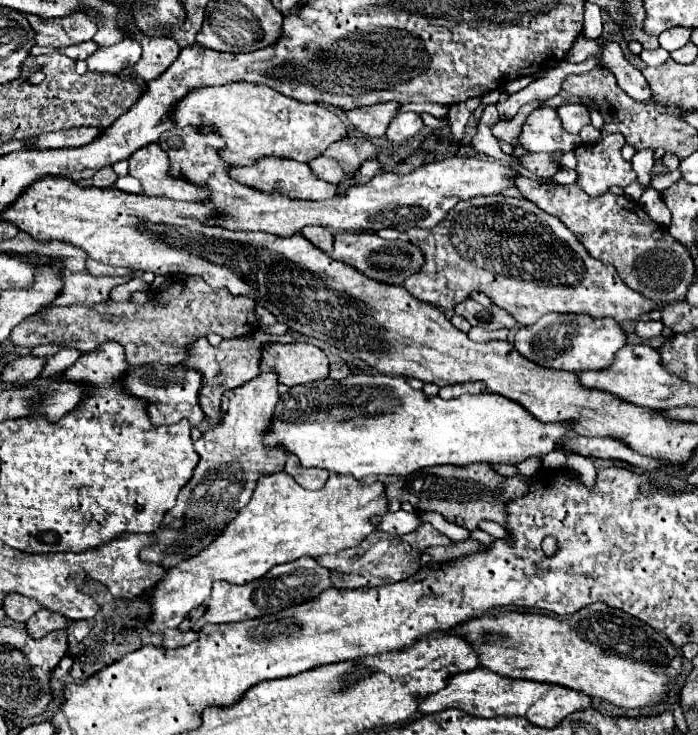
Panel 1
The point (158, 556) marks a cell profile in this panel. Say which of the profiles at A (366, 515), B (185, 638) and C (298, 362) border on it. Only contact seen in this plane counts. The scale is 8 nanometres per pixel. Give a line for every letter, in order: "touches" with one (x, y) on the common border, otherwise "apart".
A: touches (227, 523)
B: apart
C: touches (271, 372)

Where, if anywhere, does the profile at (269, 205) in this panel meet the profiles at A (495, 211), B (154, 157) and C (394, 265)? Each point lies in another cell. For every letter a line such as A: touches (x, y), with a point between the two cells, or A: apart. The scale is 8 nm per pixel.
A: touches (450, 209)
B: touches (181, 178)
C: touches (354, 231)

